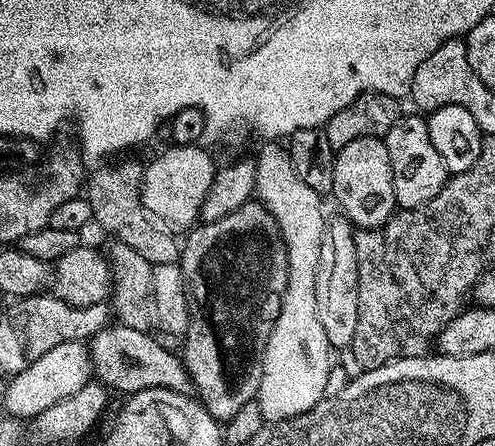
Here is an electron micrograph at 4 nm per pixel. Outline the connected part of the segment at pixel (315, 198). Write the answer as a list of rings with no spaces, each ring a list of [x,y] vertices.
[[[265,141],[260,144],[261,152],[255,155],[257,168],[255,169],[255,195],[275,217],[279,225],[279,233],[287,249],[287,289],[281,298],[279,317],[271,329],[271,337],[267,337],[267,349],[263,353],[262,381],[259,385],[256,402],[263,409],[266,420],[280,421],[293,419],[310,411],[319,400],[326,398],[329,387],[329,354],[331,348],[327,335],[323,333],[323,325],[319,321],[319,313],[315,310],[315,277],[321,264],[321,240],[325,238],[325,220],[327,211],[321,208],[322,196],[311,189],[295,173],[295,165],[291,165],[288,150],[280,142]]]

